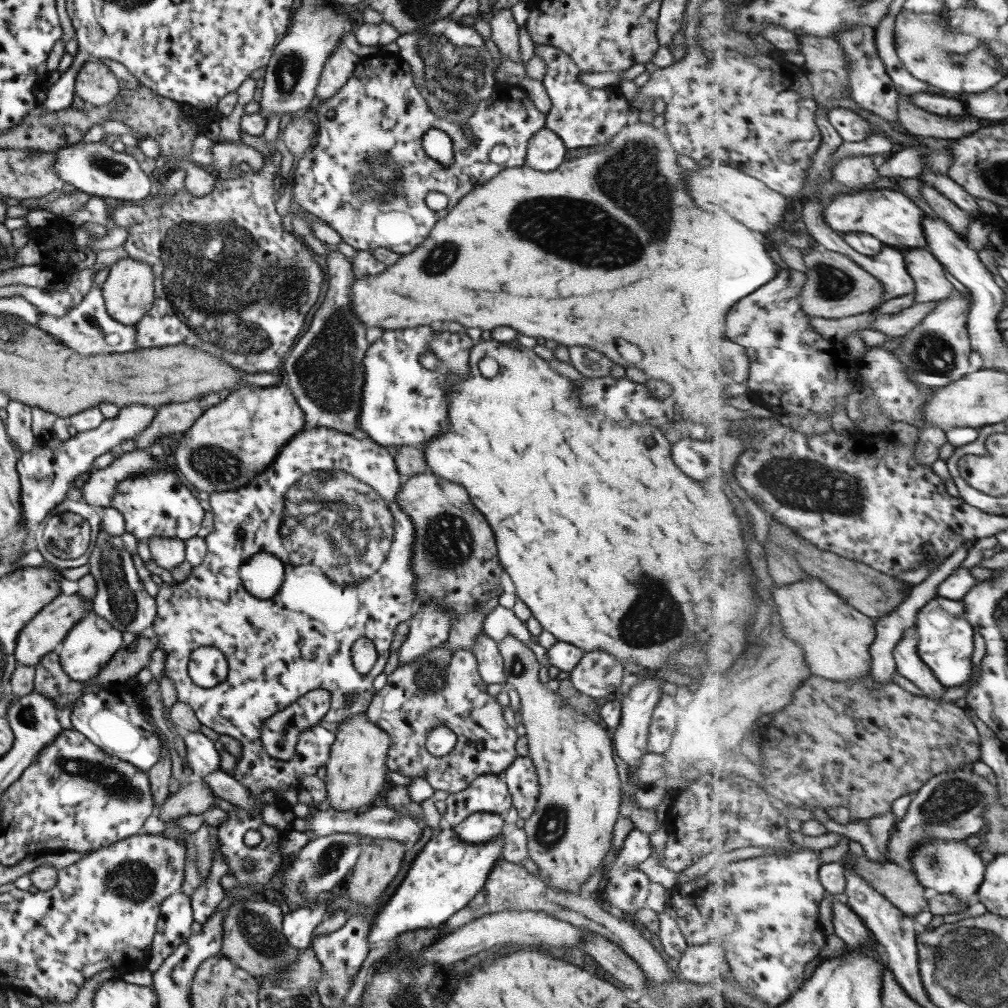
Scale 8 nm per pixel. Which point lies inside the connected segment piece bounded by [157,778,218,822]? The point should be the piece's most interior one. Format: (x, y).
(195, 797)

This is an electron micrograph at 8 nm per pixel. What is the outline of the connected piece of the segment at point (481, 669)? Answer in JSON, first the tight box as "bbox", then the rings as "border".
{"bbox":[471,632,505,684],"border":[[[479,632],[479,636],[473,642],[471,652],[475,657],[476,669],[481,680],[487,684],[504,684],[505,673],[497,643],[493,642],[487,634]]]}

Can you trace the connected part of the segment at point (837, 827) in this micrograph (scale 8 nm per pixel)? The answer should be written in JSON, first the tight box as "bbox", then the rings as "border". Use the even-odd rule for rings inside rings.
{"bbox":[808,809,895,862],"border":[[[808,809],[813,815],[813,823],[820,824],[826,832],[838,833],[851,841],[856,841],[864,848],[865,854],[874,862],[888,862],[889,842],[893,835],[895,814],[881,814],[873,819],[861,819],[857,823],[841,825],[834,822],[822,809]]]}

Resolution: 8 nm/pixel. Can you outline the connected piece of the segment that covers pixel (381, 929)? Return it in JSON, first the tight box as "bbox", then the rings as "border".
{"bbox":[367,830,501,943],"border":[[[440,830],[425,842],[412,859],[412,863],[402,882],[391,897],[375,913],[367,933],[367,943],[381,942],[397,938],[403,932],[419,928],[437,928],[457,910],[461,910],[482,890],[491,867],[500,855],[501,835],[490,842],[469,845],[459,841],[454,831]]]}

